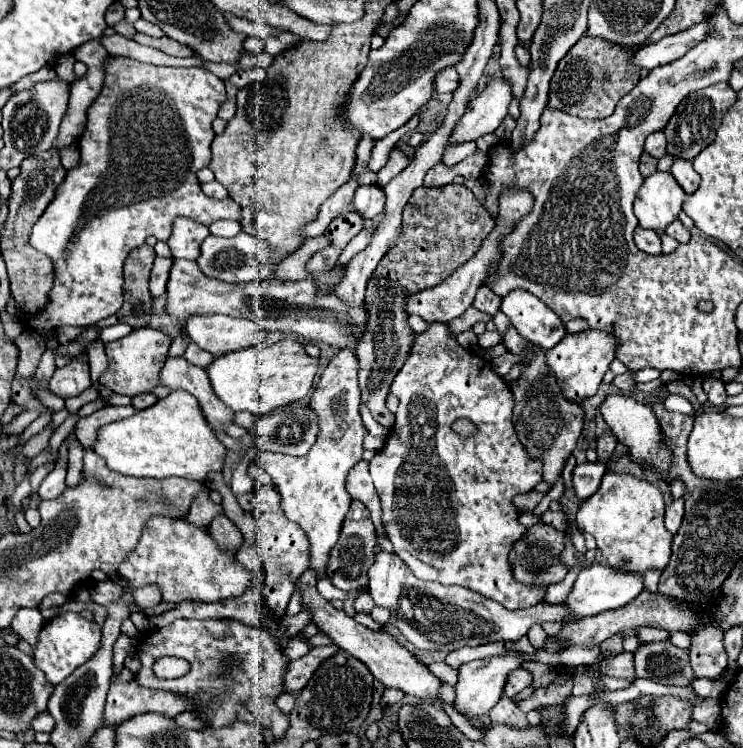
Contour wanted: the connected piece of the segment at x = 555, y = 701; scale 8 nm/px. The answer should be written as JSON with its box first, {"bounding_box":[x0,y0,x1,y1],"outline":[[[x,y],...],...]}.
{"bounding_box":[518,675,573,713],"outline":[[[558,675],[548,687],[539,688],[533,695],[518,703],[524,713],[540,707],[553,706],[563,703],[572,694],[573,680]]]}

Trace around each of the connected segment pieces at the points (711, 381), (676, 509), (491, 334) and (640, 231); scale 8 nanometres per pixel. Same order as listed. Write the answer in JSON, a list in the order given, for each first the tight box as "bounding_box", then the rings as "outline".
[{"bounding_box":[703,377,727,405],"outline":[[[707,377],[703,379],[703,391],[707,393],[709,401],[713,405],[723,405],[725,399],[727,399],[727,393],[725,393],[725,383],[721,379],[715,379],[715,377]]]},{"bounding_box":[665,499,685,535],"outline":[[[675,499],[671,505],[667,505],[667,513],[665,513],[665,527],[675,535],[681,527],[681,521],[683,521],[683,513],[685,513],[685,507],[683,507],[683,499]]]},{"bounding_box":[479,331,501,349],"outline":[[[485,331],[483,335],[479,335],[479,345],[483,349],[491,349],[493,345],[501,343],[501,333],[499,331]]]},{"bounding_box":[635,227,661,253],"outline":[[[637,227],[635,229],[635,243],[641,251],[645,253],[661,253],[661,239],[655,231],[651,229],[643,229],[643,227]]]}]

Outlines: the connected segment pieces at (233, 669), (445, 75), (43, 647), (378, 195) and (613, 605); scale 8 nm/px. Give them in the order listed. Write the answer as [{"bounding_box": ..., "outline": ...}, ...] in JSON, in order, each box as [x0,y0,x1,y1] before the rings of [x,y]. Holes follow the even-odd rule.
[{"bounding_box":[135,619,291,727],"outline":[[[175,619],[171,625],[149,631],[147,639],[137,647],[141,669],[135,681],[153,691],[171,691],[195,703],[197,713],[205,727],[227,727],[235,721],[261,725],[249,711],[247,703],[255,697],[277,699],[285,693],[285,671],[291,659],[283,653],[281,645],[263,629],[237,623],[233,619]],[[163,655],[187,659],[191,671],[179,679],[157,679],[153,675],[153,661]]]},{"bounding_box":[433,67,459,95],"outline":[[[445,67],[441,69],[435,79],[433,79],[433,87],[435,87],[435,95],[443,95],[443,93],[453,93],[457,87],[459,79],[453,67]]]},{"bounding_box":[35,613,101,685],"outline":[[[61,613],[47,621],[39,633],[39,645],[35,649],[35,665],[45,673],[47,681],[57,685],[69,677],[79,665],[89,661],[101,643],[101,627],[95,621],[83,619],[79,613]]]},{"bounding_box":[353,187,383,219],"outline":[[[357,187],[353,207],[363,219],[375,219],[383,213],[383,189],[379,187]]]},{"bounding_box":[561,563,643,623],"outline":[[[593,563],[591,567],[585,567],[575,585],[573,591],[569,593],[569,597],[561,603],[569,613],[573,613],[573,619],[565,619],[561,621],[565,623],[573,623],[573,621],[581,621],[585,617],[609,611],[609,609],[619,609],[623,605],[627,605],[631,599],[635,599],[639,593],[643,591],[643,579],[635,579],[635,575],[623,575],[623,571],[611,571],[607,565],[599,565]]]}]

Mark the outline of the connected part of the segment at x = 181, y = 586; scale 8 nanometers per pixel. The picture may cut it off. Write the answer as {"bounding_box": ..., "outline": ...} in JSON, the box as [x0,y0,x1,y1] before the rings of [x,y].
{"bounding_box":[119,517,251,601],"outline":[[[151,517],[143,529],[137,549],[119,567],[119,573],[135,587],[157,583],[163,593],[163,601],[225,601],[241,595],[249,583],[251,573],[237,565],[233,553],[219,551],[207,531],[191,527],[185,519]]]}

